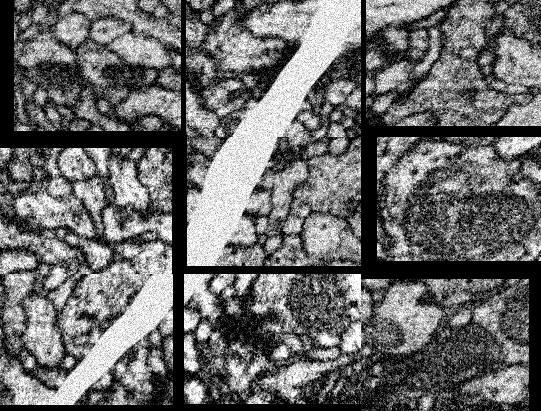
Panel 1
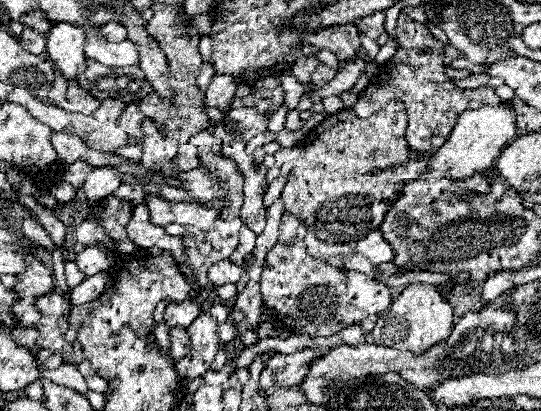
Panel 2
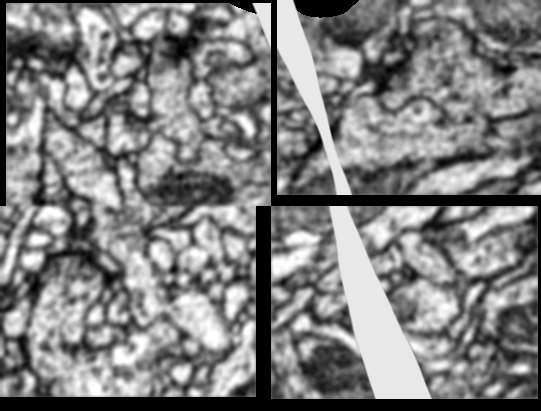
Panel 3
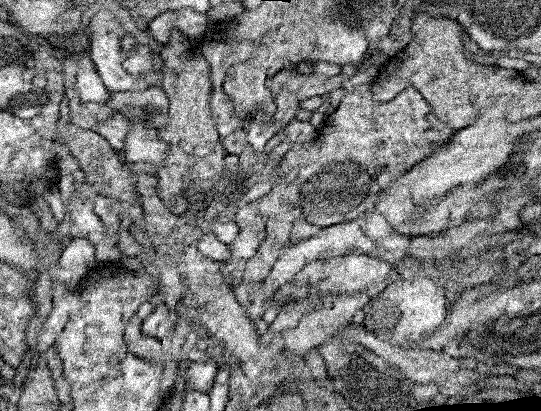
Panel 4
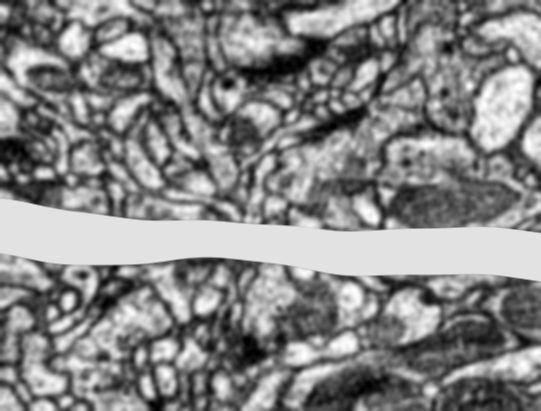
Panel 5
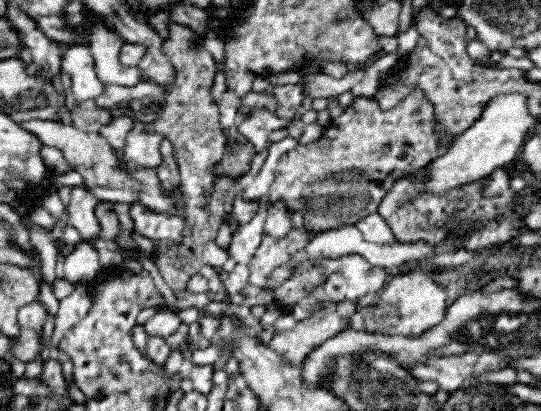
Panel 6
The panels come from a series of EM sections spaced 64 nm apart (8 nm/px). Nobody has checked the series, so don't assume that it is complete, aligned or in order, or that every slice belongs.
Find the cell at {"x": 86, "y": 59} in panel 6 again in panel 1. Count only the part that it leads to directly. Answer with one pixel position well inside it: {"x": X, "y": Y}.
{"x": 73, "y": 32}

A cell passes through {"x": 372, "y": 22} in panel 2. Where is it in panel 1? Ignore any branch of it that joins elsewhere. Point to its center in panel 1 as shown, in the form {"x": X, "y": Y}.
{"x": 418, "y": 39}

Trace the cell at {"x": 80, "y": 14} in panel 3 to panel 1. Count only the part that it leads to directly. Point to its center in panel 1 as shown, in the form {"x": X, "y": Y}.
{"x": 140, "y": 51}

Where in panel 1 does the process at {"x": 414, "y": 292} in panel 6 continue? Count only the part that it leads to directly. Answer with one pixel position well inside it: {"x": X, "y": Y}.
{"x": 407, "y": 322}

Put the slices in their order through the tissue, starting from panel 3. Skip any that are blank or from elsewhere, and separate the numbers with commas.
3, 4, 6, 2, 5, 1

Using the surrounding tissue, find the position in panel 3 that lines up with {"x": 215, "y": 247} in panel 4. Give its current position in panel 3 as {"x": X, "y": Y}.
{"x": 167, "y": 256}

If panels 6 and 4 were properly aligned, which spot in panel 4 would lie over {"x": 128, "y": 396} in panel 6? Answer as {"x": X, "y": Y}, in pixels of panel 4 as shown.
{"x": 121, "y": 401}

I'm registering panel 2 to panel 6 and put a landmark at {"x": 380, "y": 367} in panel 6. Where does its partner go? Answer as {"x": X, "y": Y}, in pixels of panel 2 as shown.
{"x": 392, "y": 382}

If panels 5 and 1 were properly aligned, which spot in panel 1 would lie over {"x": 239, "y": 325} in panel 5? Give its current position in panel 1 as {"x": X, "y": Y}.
{"x": 255, "y": 295}

